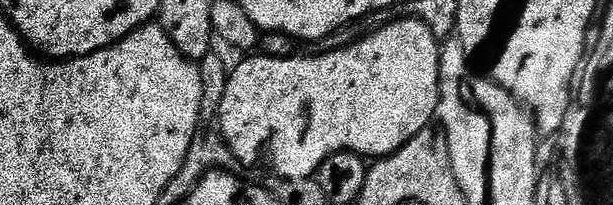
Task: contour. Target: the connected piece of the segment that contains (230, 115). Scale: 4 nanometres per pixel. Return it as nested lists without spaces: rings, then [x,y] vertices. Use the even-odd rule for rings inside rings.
[[[405,18],[394,20],[387,25],[380,25],[364,37],[360,37],[350,44],[340,45],[338,50],[329,50],[319,54],[307,54],[292,58],[268,58],[258,56],[247,56],[243,63],[236,70],[232,69],[227,76],[227,87],[219,101],[217,119],[219,118],[218,133],[224,142],[227,143],[227,149],[230,157],[235,158],[245,165],[251,166],[258,160],[262,154],[267,154],[271,161],[271,166],[280,175],[283,180],[307,180],[314,175],[315,169],[324,162],[330,154],[339,154],[343,150],[349,150],[352,154],[366,156],[371,160],[378,160],[391,154],[394,150],[400,150],[410,138],[417,136],[432,125],[436,117],[435,109],[439,103],[439,52],[441,49],[440,39],[417,18]]]

